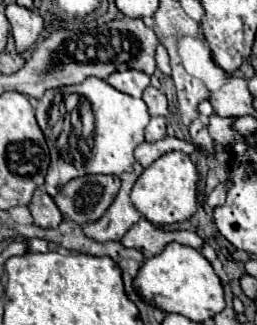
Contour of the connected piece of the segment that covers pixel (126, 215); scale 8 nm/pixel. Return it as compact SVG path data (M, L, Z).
M135 164L133 172L125 172L121 174L121 190L117 194L117 198L113 200L113 204L109 206L109 210L93 224L83 226L85 234L91 236L97 242L107 242L107 240L121 240L123 234L135 224L139 222L141 214L135 210L135 206L129 200L129 192L135 184L135 180L141 176L143 166Z

